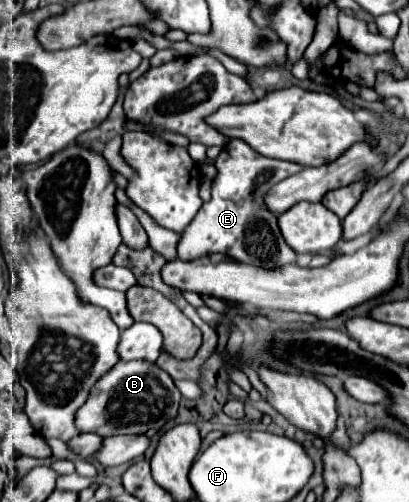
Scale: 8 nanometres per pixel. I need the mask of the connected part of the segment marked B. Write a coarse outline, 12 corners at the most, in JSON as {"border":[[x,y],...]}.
{"border":[[120,361],[76,413],[82,433],[160,431],[178,415],[174,379]]}

